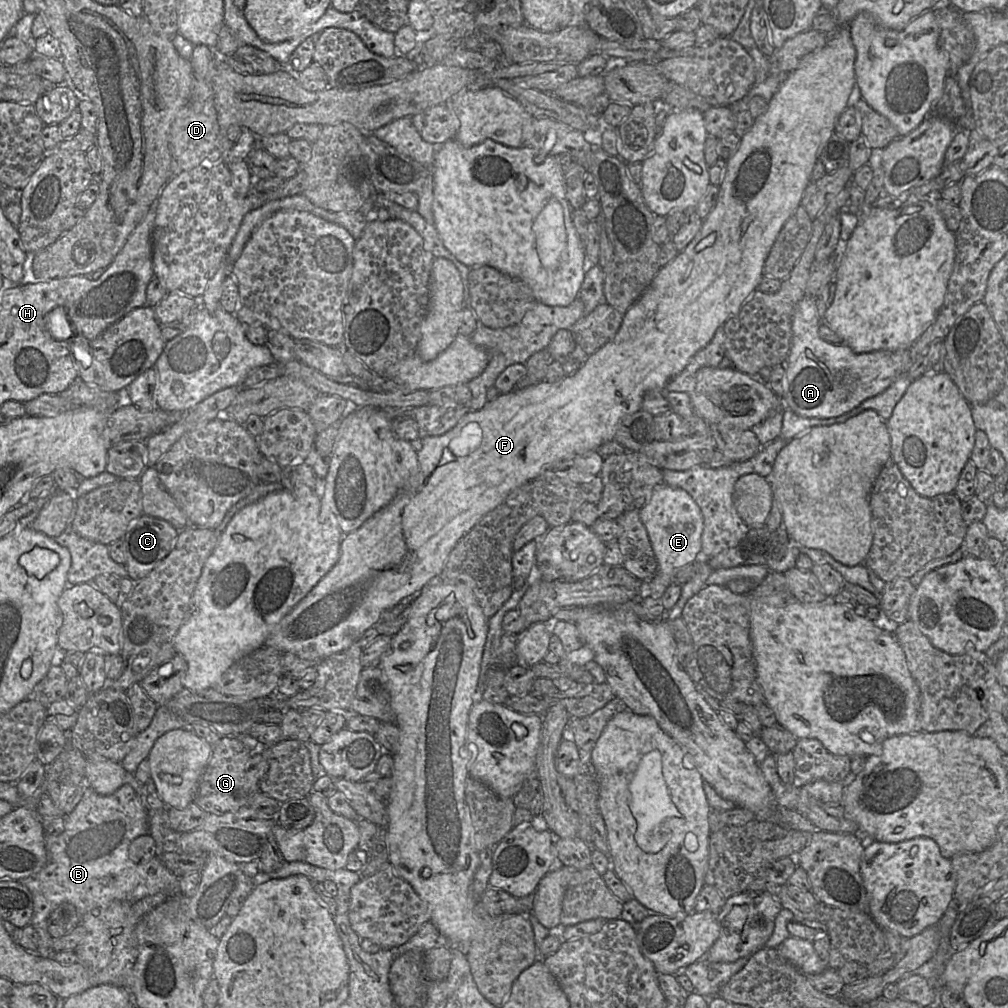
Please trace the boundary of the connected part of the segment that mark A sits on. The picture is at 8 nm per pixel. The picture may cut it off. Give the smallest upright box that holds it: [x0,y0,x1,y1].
[785,295,913,418]

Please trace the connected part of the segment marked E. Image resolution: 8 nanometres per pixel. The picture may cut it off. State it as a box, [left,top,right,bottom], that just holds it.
[640,483,704,599]

